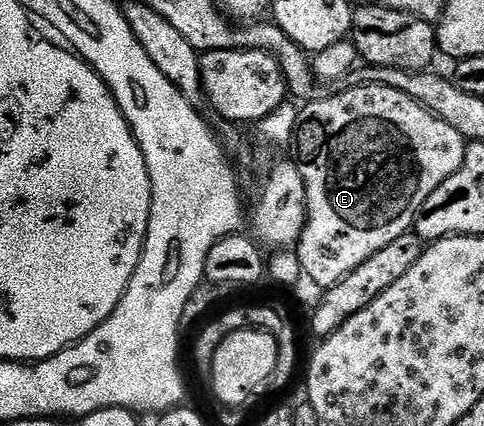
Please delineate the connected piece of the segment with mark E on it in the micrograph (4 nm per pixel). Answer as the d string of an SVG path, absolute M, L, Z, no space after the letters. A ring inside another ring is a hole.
M381 84L348 86L345 92L336 92L333 96L322 96L309 99L299 109L296 117L296 135L294 137L296 156L294 155L294 160L300 169L304 183L306 219L302 234L294 245L294 251L300 263L301 273L307 279L309 276L320 287L320 290L327 290L333 288L338 282L342 282L342 278L346 278L346 274L350 274L350 270L358 270L358 266L362 266L362 262L366 262L366 258L370 258L370 254L378 254L378 250L382 250L382 246L390 246L390 242L394 242L394 238L398 238L415 225L416 216L422 210L426 198L430 198L430 194L434 194L434 190L438 190L438 186L442 186L442 182L446 182L446 178L450 178L462 166L466 141L462 134L458 134L458 130L454 130L454 126L450 126L450 122L442 122L442 118L434 115L429 108L423 108L421 104L414 102L414 98L410 98L406 94L402 94L402 90L394 90L390 86Z

